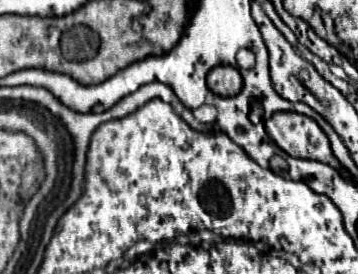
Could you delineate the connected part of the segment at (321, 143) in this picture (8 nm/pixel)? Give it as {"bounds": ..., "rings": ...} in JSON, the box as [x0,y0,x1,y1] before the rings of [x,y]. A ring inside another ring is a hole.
{"bounds":[264,113,336,165],"rings":[[[274,113],[264,121],[269,139],[290,157],[314,159],[334,165],[336,159],[330,151],[330,141],[318,123],[300,113]]]}

